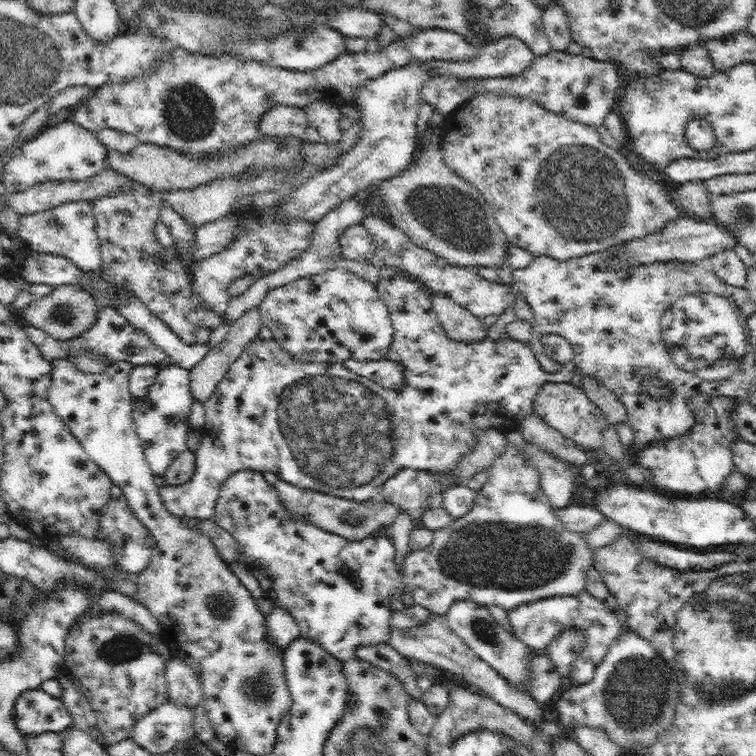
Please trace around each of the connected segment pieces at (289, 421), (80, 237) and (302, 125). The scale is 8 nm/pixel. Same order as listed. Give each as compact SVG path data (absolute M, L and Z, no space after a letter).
M396 276L391 280L380 278L377 286L380 298L386 303L388 312L390 313L391 323L393 326L393 339L387 354L388 360L399 362L403 366L403 385L401 389L388 389L382 387L380 383L376 383L366 377L350 372L342 362L326 361L326 362L308 362L300 361L288 351L282 348L282 345L276 339L260 339L253 338L244 349L244 352L229 366L224 378L218 383L216 390L212 396L205 400L202 405L205 410L205 424L202 430L202 445L194 451L196 455L196 468L188 482L180 485L166 485L159 487L159 493L163 500L166 510L174 516L184 517L185 519L210 519L214 514L217 498L223 482L231 477L232 474L244 469L252 469L258 472L268 470L273 472L278 478L299 486L300 488L312 489L318 492L324 492L328 495L347 498L348 500L356 500L364 502L368 500L378 499L382 485L388 478L392 478L398 470L412 468L414 470L425 470L436 472L450 472L456 470L458 462L474 450L476 444L476 430L486 430L486 428L497 429L498 432L506 435L508 432L520 430L519 422L534 413L534 400L536 394L540 392L540 388L546 383L570 383L572 380L573 364L563 365L558 372L546 372L540 361L536 358L532 347L529 343L518 341L511 337L493 340L490 337L483 338L479 341L464 342L452 340L439 322L438 315L432 306L431 293L416 282L413 278Z
M92 201L66 202L61 206L20 217L19 238L33 252L62 255L83 272L101 268L101 250L96 232Z
M272 106L260 118L260 131L268 137L293 137L301 139L308 128L308 117L303 108L295 106Z

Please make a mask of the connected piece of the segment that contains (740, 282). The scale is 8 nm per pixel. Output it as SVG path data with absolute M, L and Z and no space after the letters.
M736 248L724 249L709 257L712 263L712 271L729 288L745 287L748 284L748 267L744 265L742 259L737 255Z

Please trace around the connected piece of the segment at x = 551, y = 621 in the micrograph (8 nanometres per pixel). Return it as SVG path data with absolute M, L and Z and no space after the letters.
M588 591L580 592L576 596L555 596L518 605L507 612L508 621L512 625L515 636L534 651L543 653L553 638L566 630L582 630L585 633L583 652L572 664L571 672L574 686L591 682L595 668L608 653L609 645L626 631L620 615L606 607L606 601L592 596Z

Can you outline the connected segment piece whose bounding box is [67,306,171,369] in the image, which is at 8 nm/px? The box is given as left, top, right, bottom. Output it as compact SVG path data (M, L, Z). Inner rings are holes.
M99 306L95 323L78 338L70 339L71 349L67 352L68 357L74 358L78 350L87 350L93 358L103 358L111 363L128 361L133 366L152 364L158 369L168 366L171 358L143 331L132 326L112 306Z

